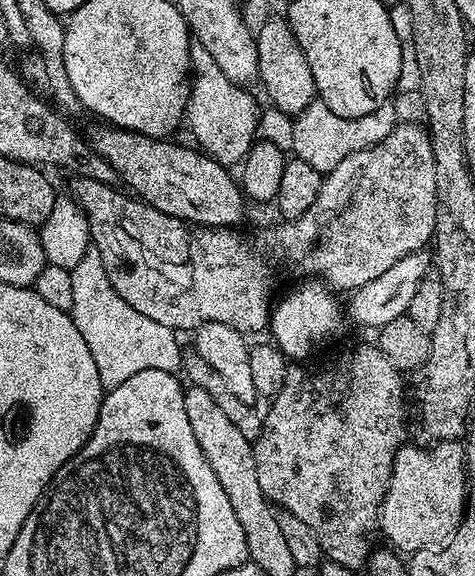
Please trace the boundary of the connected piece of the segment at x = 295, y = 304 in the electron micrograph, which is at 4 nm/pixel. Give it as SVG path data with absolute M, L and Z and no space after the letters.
M308 278L305 284L297 286L293 292L275 301L270 312L271 339L276 347L284 351L284 355L292 362L304 362L308 355L346 324L346 312L336 301L337 293L323 279Z

